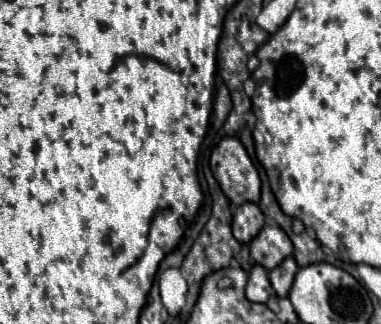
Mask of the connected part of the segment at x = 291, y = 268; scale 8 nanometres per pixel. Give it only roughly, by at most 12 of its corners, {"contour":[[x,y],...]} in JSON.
{"contour":[[283,259],[269,281],[279,297],[287,297],[293,285],[297,263]]}

